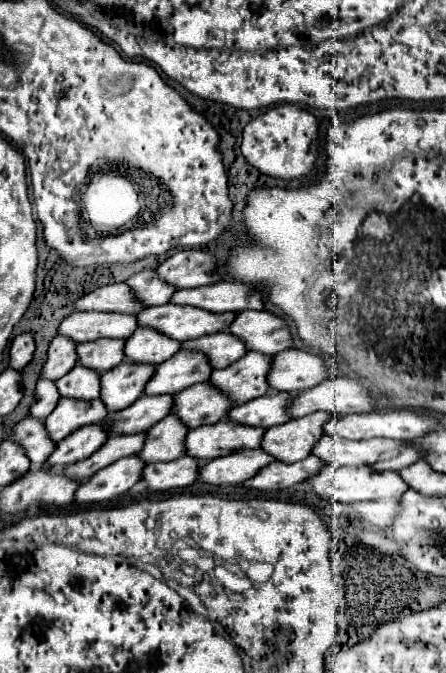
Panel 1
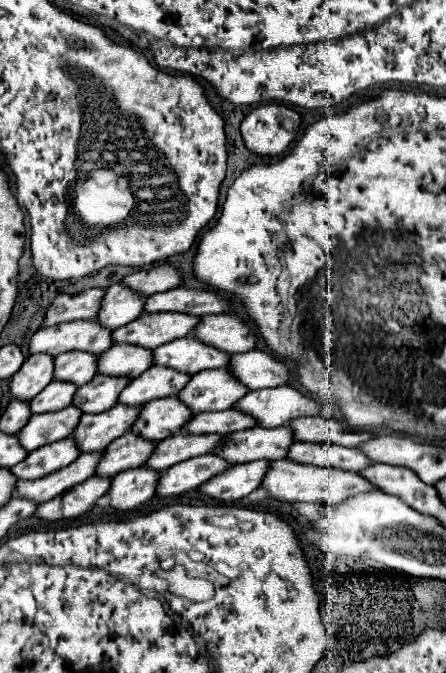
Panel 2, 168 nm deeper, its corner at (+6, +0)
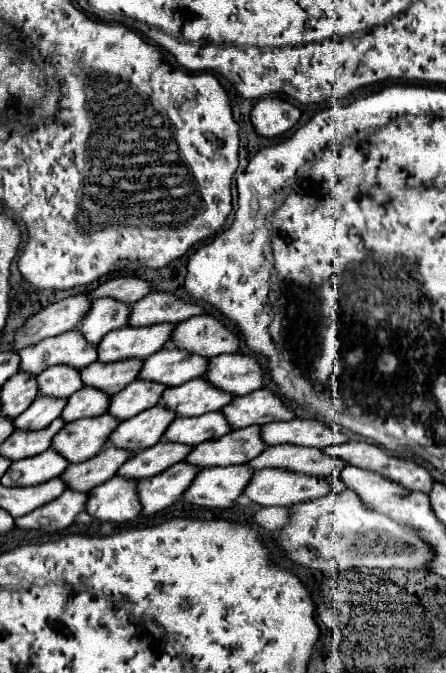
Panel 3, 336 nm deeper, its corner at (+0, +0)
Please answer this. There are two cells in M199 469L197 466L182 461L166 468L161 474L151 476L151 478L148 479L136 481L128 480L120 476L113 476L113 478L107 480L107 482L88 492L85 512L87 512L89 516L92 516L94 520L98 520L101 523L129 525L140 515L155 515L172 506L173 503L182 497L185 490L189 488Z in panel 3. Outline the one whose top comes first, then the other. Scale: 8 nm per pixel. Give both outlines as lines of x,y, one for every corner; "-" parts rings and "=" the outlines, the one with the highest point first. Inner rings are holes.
178,462
151,478
138,480
137,497
141,504
140,515
151,516
177,502
189,488
199,467
188,462
=
113,476
88,492
85,512
101,523
129,525
140,516
136,480

